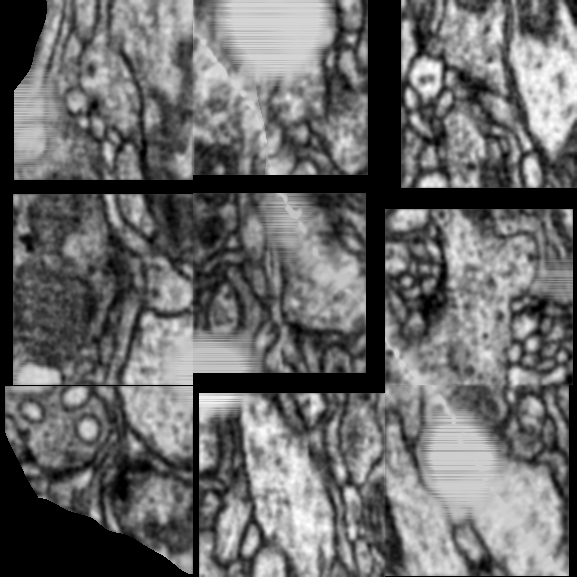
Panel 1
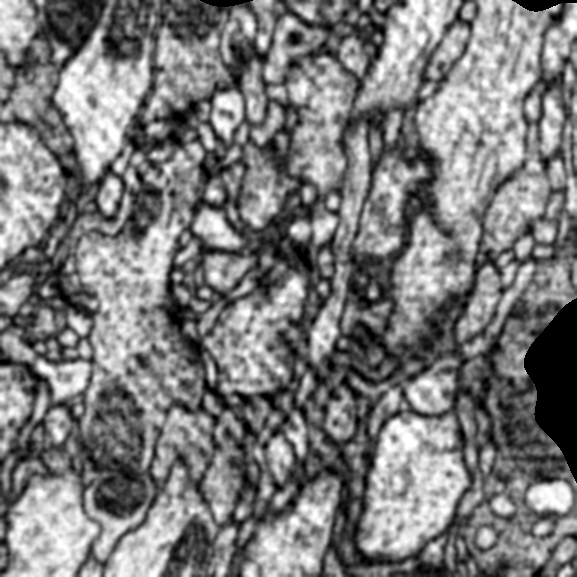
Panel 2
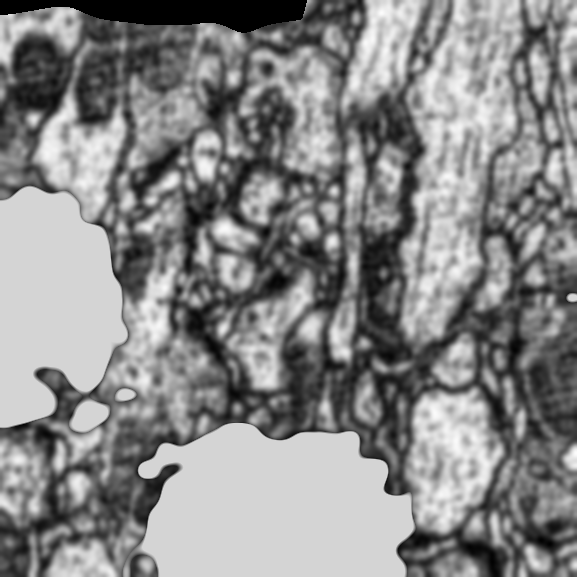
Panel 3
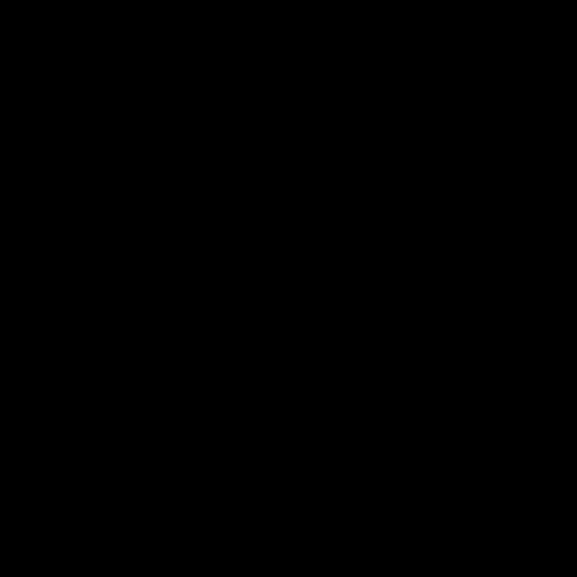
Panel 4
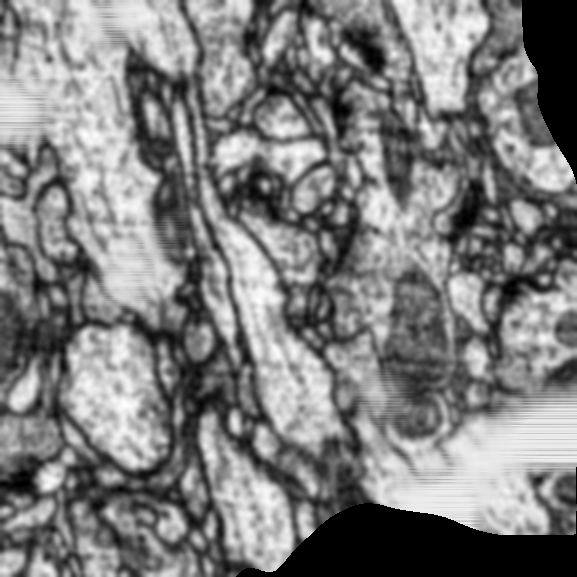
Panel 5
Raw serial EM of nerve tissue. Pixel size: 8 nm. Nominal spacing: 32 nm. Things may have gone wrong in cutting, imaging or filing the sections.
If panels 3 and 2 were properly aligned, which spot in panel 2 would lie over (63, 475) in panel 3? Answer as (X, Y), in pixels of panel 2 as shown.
(43, 414)

